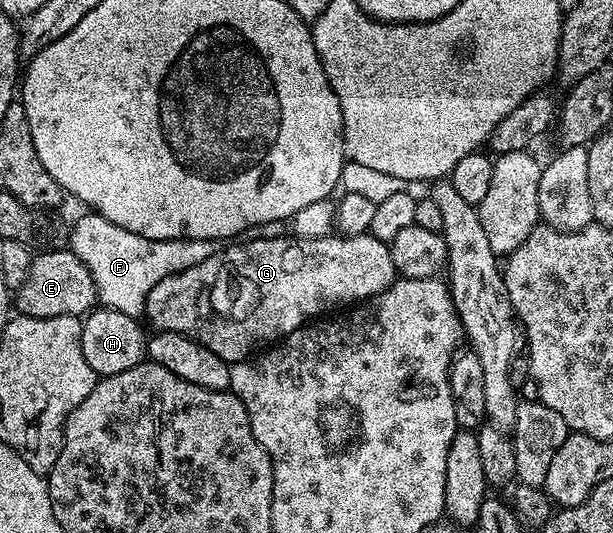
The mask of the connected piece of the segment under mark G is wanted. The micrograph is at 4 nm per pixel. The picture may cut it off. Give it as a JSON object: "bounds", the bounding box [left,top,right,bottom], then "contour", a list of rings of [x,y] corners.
{"bounds":[144,234,396,364],"contour":[[[271,234],[263,240],[230,242],[212,254],[212,258],[204,258],[204,262],[196,266],[188,266],[188,270],[164,278],[164,282],[156,282],[156,286],[152,286],[152,294],[148,294],[146,299],[144,313],[145,319],[150,319],[151,329],[190,336],[227,364],[239,364],[242,360],[251,359],[259,350],[277,344],[303,324],[321,317],[322,311],[330,314],[341,304],[350,306],[368,300],[390,287],[396,279],[390,245],[375,236],[329,234],[312,240],[289,239]]]}

